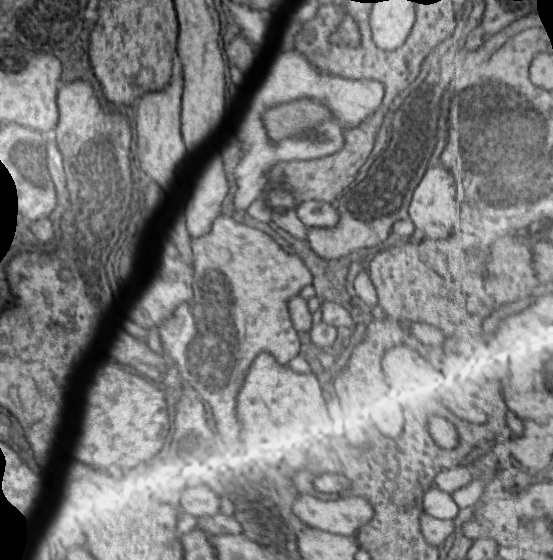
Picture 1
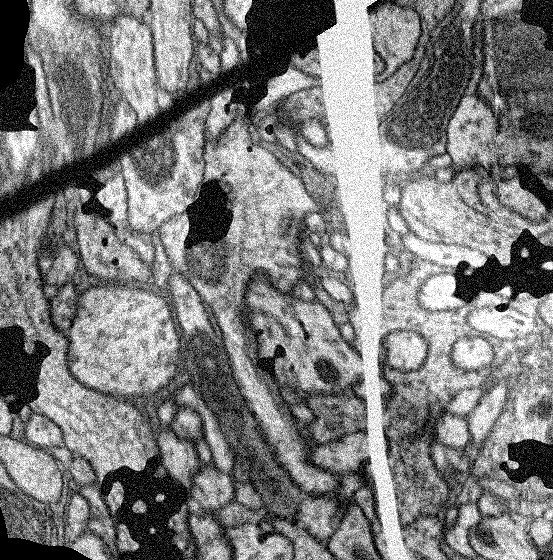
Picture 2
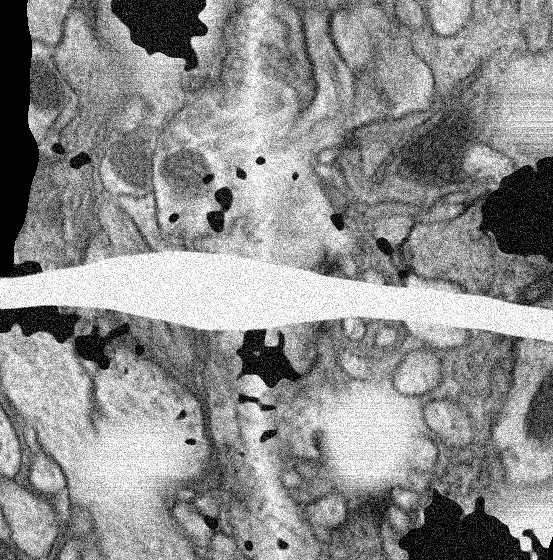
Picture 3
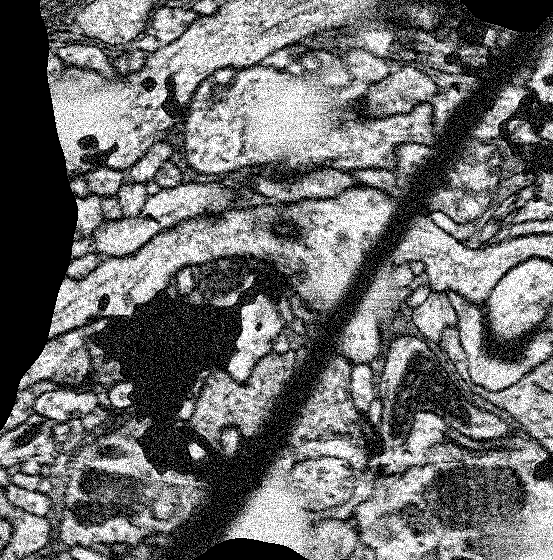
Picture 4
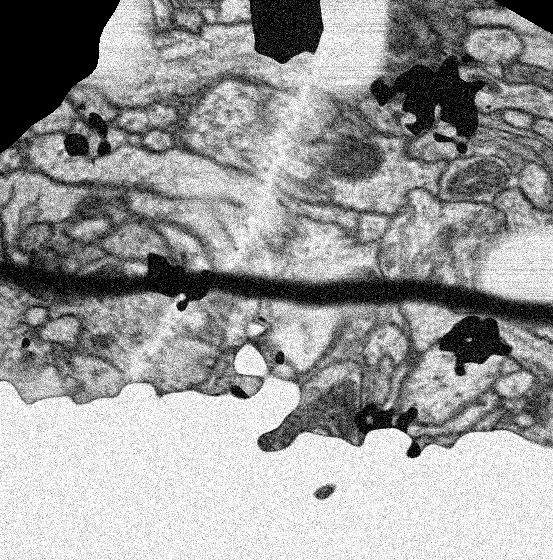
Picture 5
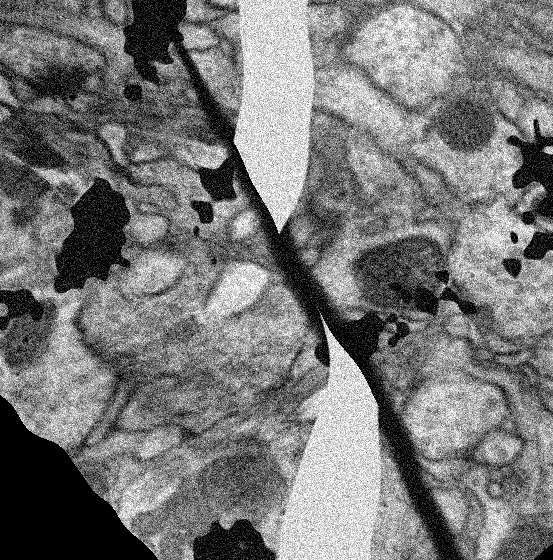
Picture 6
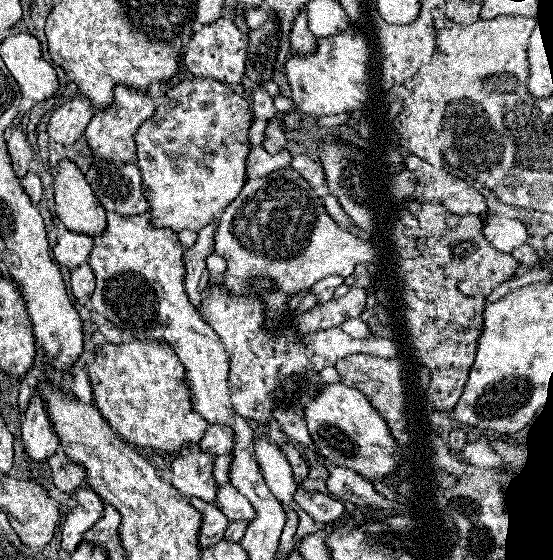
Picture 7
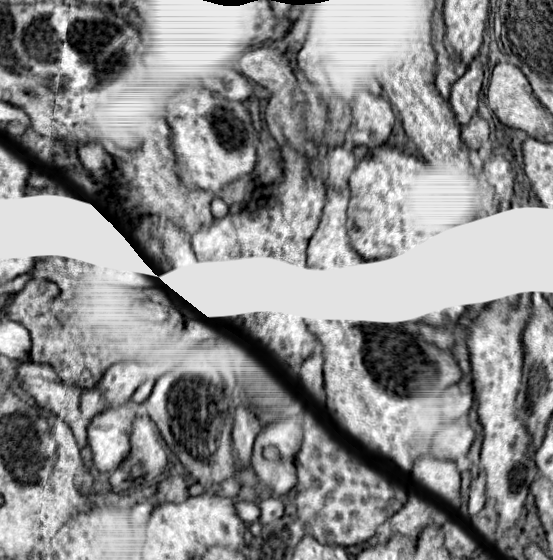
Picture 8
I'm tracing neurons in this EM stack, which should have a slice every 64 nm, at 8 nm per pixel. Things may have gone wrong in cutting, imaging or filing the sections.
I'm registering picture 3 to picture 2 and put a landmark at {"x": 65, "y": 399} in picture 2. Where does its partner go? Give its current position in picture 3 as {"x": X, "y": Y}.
{"x": 79, "y": 448}

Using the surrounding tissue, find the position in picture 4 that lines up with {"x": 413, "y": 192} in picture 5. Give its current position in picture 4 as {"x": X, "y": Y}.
{"x": 410, "y": 147}

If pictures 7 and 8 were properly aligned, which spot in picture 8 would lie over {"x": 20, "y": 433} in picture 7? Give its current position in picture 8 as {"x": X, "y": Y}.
{"x": 518, "y": 173}

